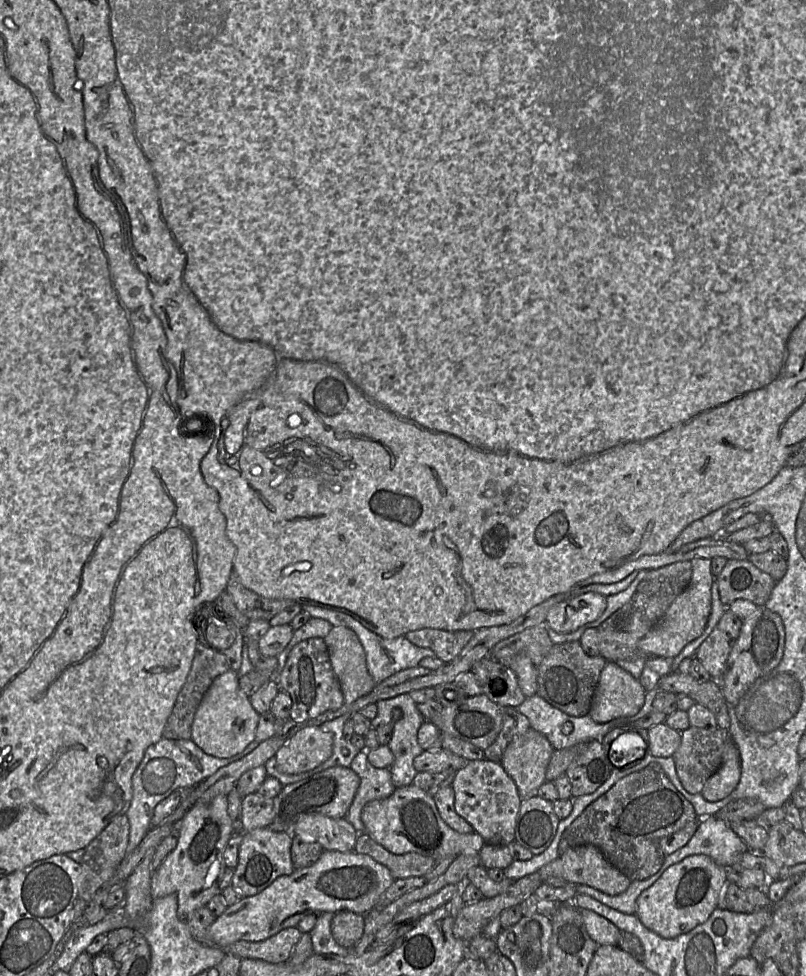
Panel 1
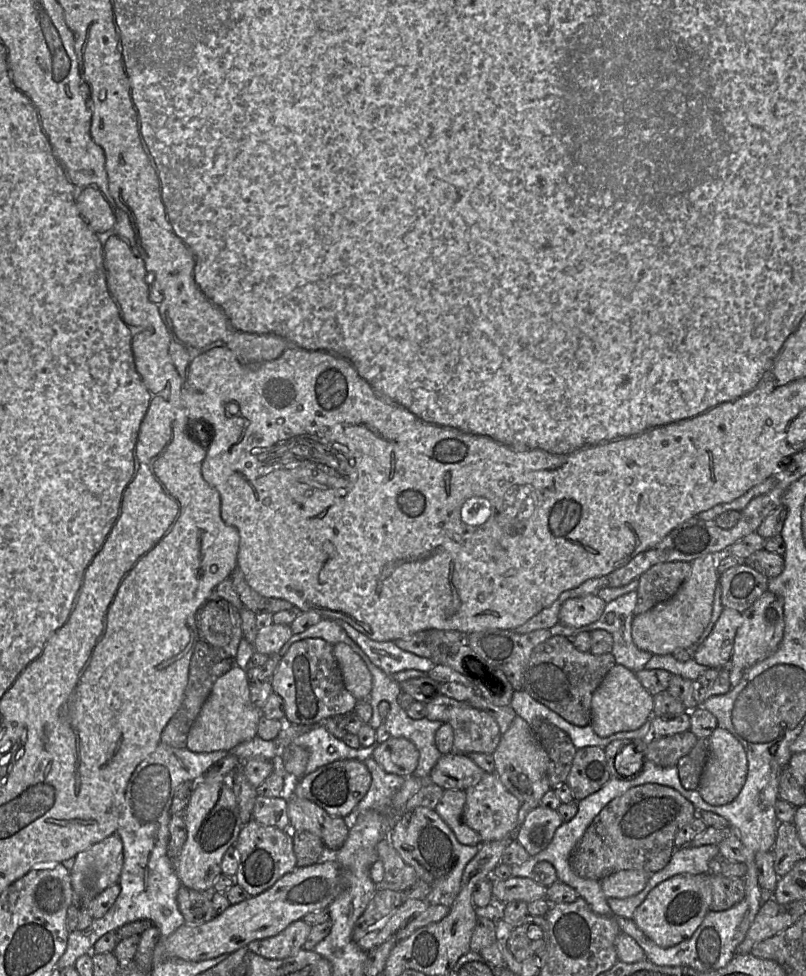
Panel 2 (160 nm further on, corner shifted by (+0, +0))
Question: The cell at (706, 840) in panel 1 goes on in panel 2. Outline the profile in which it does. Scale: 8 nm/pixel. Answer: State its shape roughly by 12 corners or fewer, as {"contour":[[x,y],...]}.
{"contour":[[716,844],[675,849],[658,871],[661,882],[678,874],[708,874]]}

